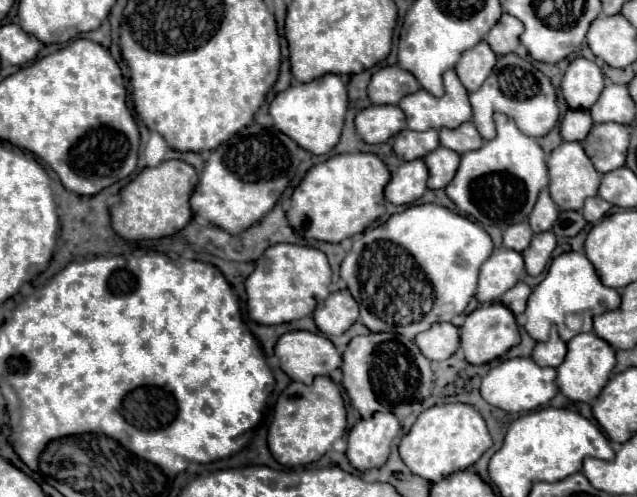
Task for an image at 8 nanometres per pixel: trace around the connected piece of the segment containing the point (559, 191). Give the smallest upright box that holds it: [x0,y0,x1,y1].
[548,142,602,210]

